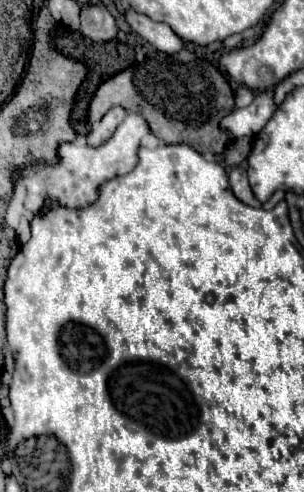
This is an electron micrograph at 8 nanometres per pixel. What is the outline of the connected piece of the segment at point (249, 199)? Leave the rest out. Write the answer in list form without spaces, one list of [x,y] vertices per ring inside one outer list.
[[[235,166],[235,168],[231,168],[231,172],[229,172],[229,184],[231,184],[233,194],[235,194],[241,202],[245,202],[245,204],[249,204],[249,206],[253,206],[253,208],[259,208],[259,206],[261,206],[261,202],[255,198],[253,190],[251,190],[251,186],[249,186],[245,166]]]

